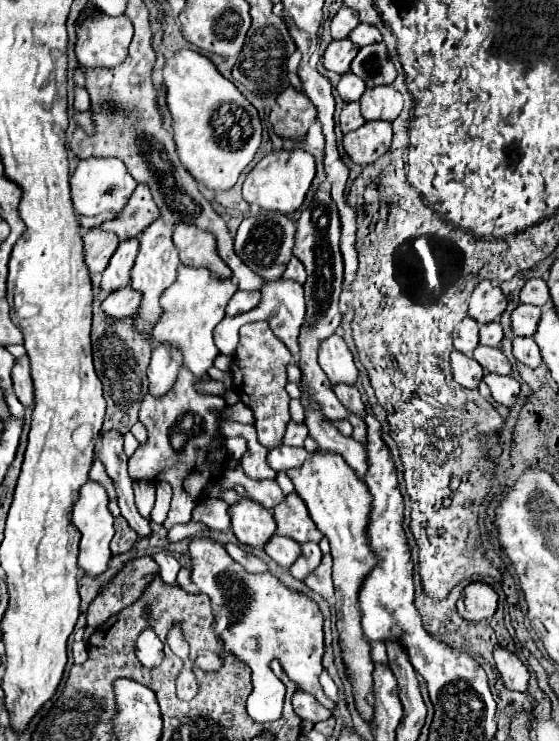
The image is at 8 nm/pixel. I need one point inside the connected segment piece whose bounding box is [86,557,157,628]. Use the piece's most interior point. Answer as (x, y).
(124, 588)

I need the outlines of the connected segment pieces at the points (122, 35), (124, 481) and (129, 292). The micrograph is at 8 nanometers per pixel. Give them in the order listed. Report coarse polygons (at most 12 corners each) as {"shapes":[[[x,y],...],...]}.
{"shapes":[[[97,15],[77,29],[83,67],[125,61],[134,28],[125,15]],[[121,431],[101,433],[97,459],[115,481],[121,515],[139,537],[149,519],[133,503]],[[131,285],[105,297],[103,311],[115,319],[137,313],[143,293]]]}

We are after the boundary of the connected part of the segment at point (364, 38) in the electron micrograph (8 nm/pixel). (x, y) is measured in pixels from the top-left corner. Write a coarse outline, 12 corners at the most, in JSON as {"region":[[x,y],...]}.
{"region":[[359,23],[349,33],[355,45],[365,47],[381,41],[373,25]]}

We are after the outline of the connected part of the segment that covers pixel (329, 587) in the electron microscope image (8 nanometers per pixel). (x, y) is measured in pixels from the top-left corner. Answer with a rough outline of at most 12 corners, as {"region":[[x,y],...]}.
{"region":[[331,554],[305,579],[325,601],[333,595]]}

